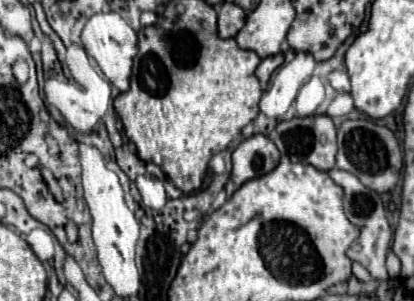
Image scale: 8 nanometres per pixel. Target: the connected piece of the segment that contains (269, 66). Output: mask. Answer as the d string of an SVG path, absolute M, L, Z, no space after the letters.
M282 53L272 55L272 57L266 57L266 59L258 65L258 69L256 69L256 77L260 79L260 83L266 85L268 79L270 79L270 75L272 75L282 63L284 63L284 55L282 55Z

